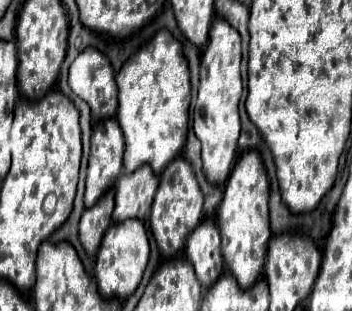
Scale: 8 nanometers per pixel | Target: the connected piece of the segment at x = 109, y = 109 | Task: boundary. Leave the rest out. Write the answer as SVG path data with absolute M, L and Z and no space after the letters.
M88 47L70 65L70 87L88 103L92 121L112 119L118 111L118 87L110 61L100 51Z

